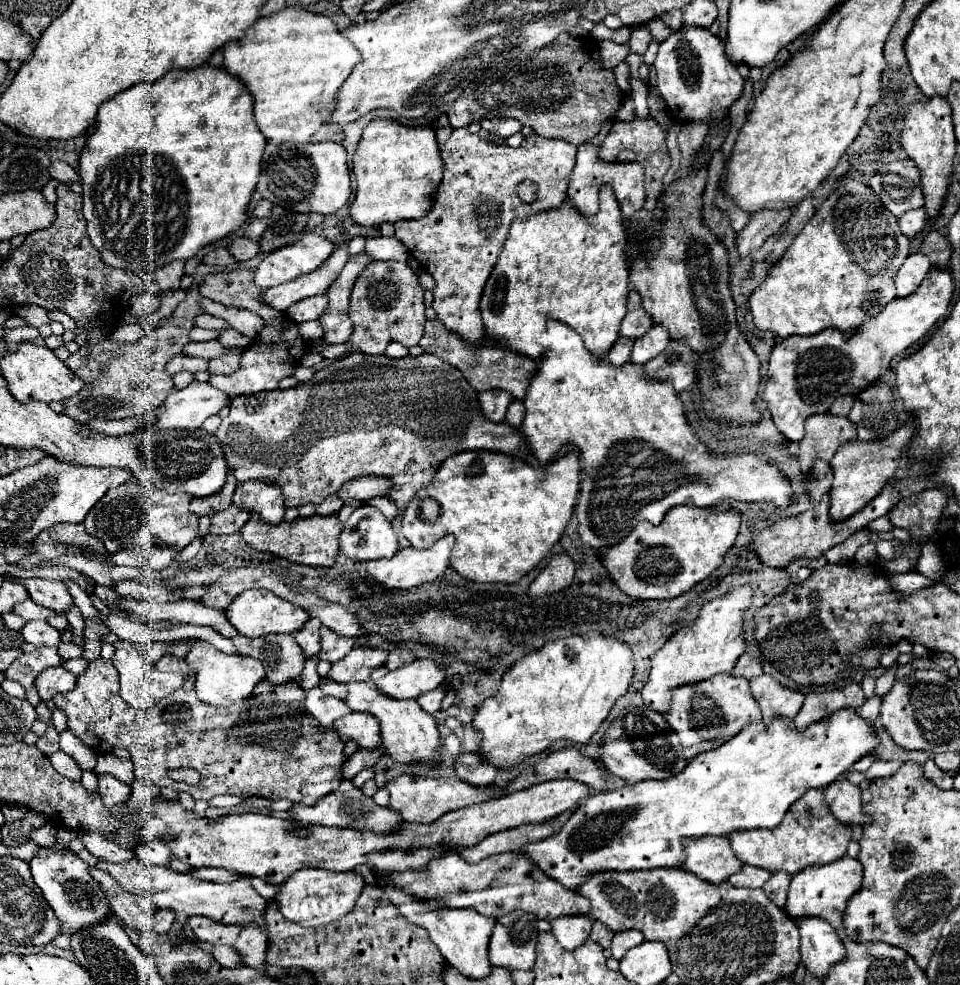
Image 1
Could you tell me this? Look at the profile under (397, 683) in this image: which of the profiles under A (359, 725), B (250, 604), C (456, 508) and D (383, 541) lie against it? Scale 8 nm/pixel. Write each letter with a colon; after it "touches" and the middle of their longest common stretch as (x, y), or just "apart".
A: apart
B: apart
C: apart
D: apart

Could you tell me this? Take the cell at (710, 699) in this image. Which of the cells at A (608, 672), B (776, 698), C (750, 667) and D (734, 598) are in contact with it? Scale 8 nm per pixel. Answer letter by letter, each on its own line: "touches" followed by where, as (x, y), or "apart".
A: apart
B: touches (755, 700)
C: touches (740, 677)
D: touches (692, 684)

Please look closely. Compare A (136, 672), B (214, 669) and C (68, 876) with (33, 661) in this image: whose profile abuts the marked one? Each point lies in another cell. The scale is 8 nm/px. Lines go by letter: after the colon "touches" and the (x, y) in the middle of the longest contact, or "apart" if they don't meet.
A: apart
B: apart
C: apart

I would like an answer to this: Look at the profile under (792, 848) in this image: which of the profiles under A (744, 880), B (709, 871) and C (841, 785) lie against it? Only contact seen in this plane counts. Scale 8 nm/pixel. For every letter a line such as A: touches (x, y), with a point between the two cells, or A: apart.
A: touches (758, 867)
B: touches (734, 850)
C: touches (831, 809)

